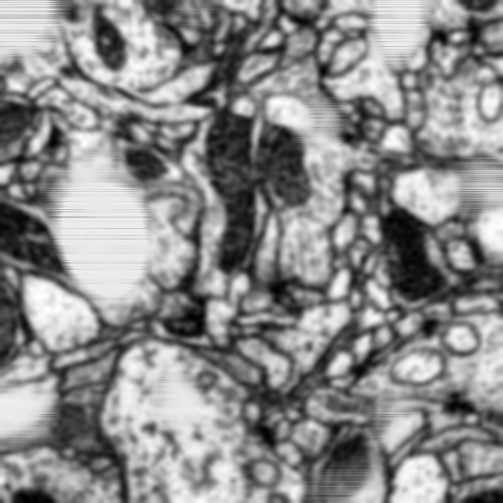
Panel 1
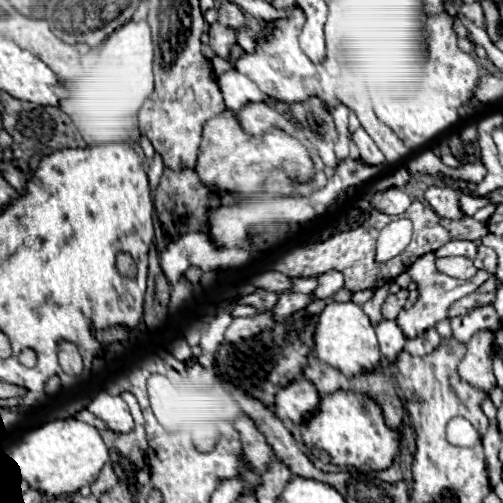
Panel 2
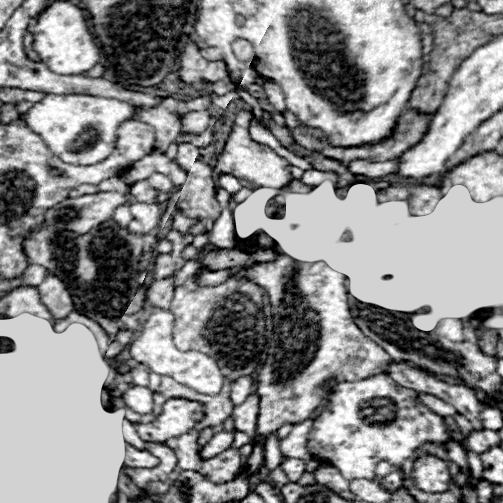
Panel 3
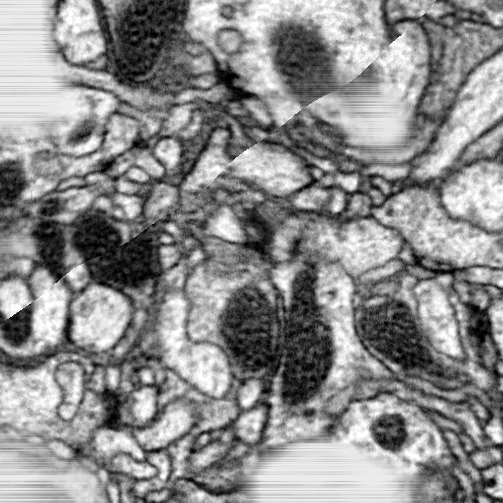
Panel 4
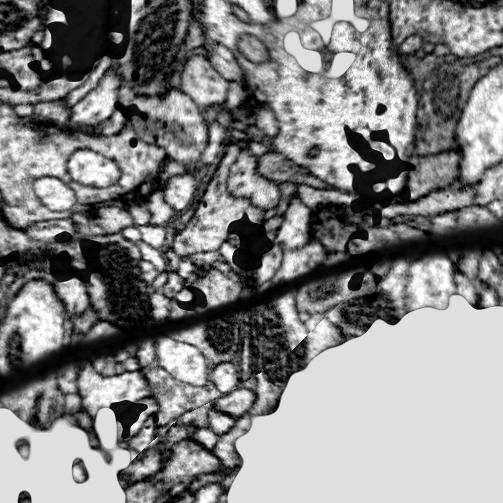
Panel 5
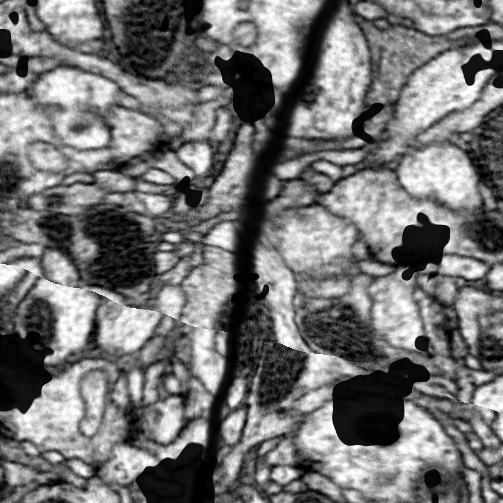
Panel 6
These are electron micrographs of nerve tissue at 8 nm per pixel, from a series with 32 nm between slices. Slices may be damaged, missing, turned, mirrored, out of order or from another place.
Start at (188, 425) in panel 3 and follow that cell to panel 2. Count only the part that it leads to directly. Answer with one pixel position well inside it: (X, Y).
(460, 265)

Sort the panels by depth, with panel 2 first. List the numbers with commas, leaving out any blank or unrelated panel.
2, 1, 5, 6, 4, 3

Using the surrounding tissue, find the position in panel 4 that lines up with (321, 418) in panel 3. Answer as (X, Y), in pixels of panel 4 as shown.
(337, 436)

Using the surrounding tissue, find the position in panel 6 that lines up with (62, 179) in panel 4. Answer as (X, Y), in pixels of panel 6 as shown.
(65, 174)

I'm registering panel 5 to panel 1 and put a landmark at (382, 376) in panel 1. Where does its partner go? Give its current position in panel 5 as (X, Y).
(131, 167)

